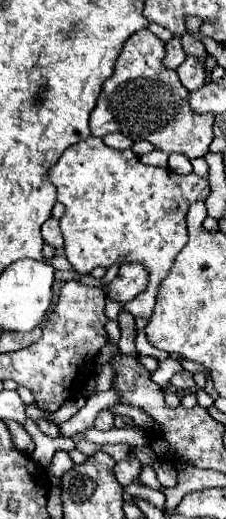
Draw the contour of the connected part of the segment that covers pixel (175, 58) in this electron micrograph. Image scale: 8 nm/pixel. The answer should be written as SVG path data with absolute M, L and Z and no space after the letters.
M173 36L167 44L165 44L165 48L167 48L167 56L165 56L165 64L167 64L167 68L177 68L181 62L183 62L183 58L185 58L185 52L183 52L183 46L181 46L181 38L179 36Z

